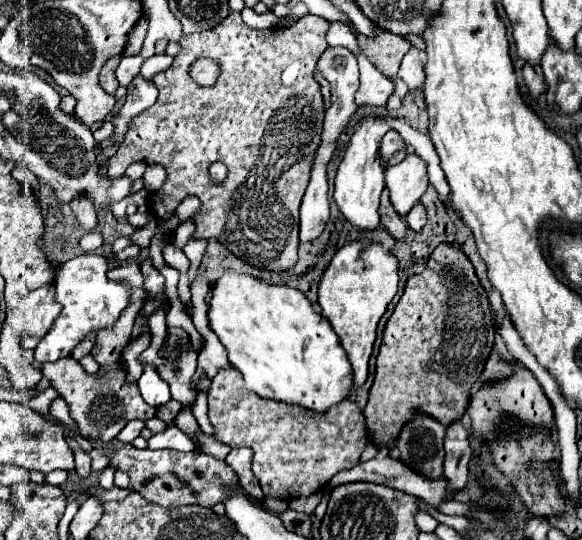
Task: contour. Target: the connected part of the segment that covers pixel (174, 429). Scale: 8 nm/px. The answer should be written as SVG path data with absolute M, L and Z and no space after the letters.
M171 423L163 433L153 435L149 439L149 449L161 449L161 447L169 447L169 449L177 449L177 451L193 449L193 445L189 443L189 437L175 423Z

